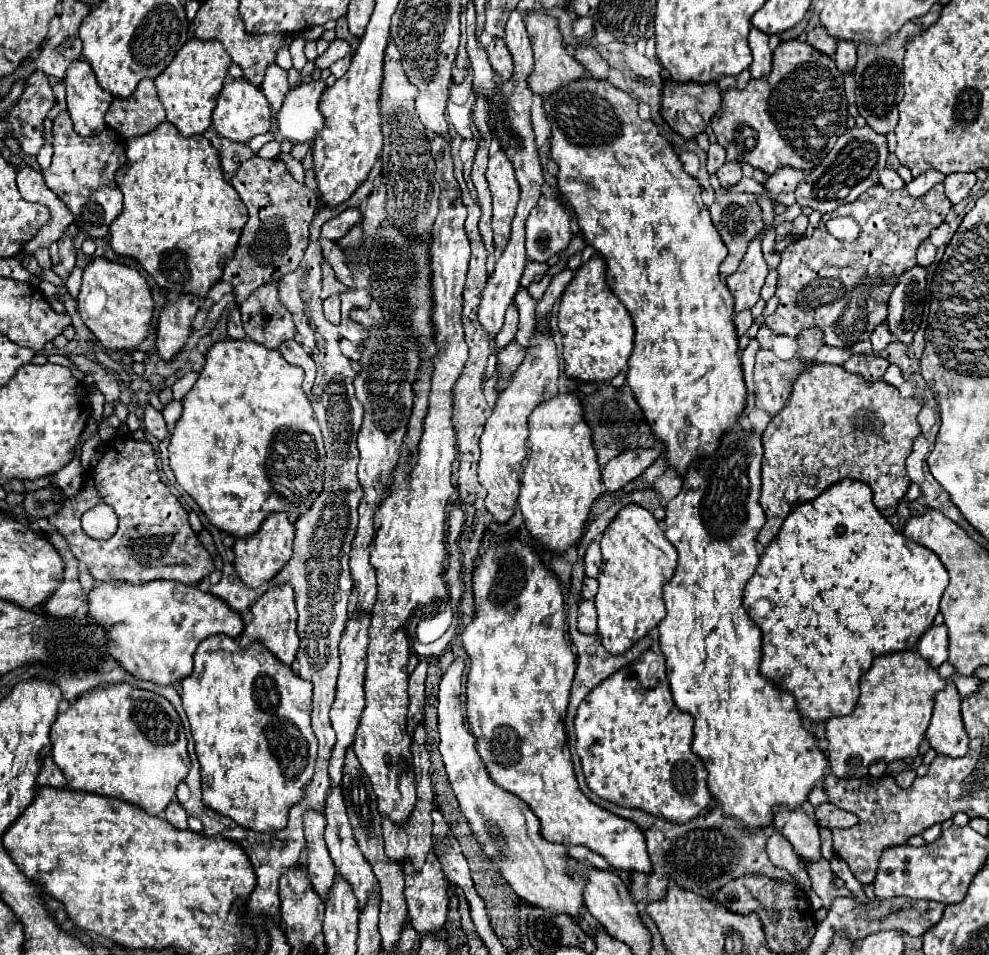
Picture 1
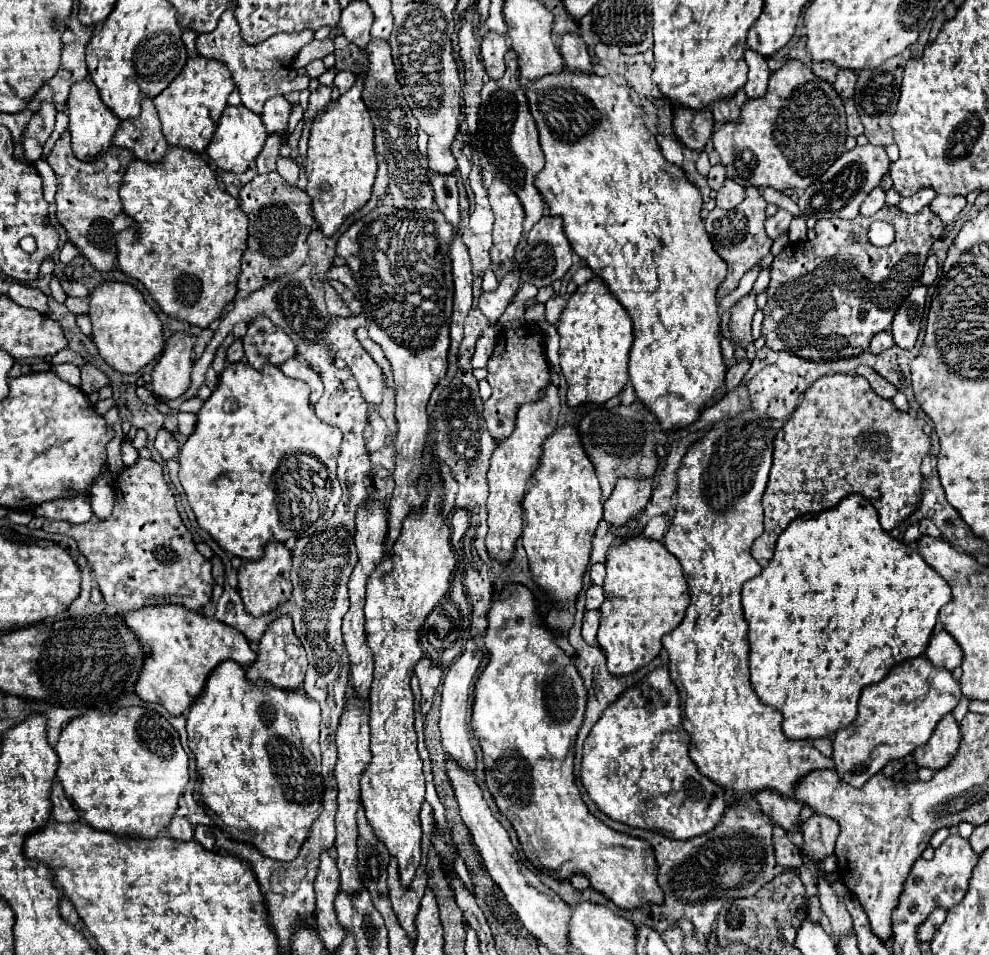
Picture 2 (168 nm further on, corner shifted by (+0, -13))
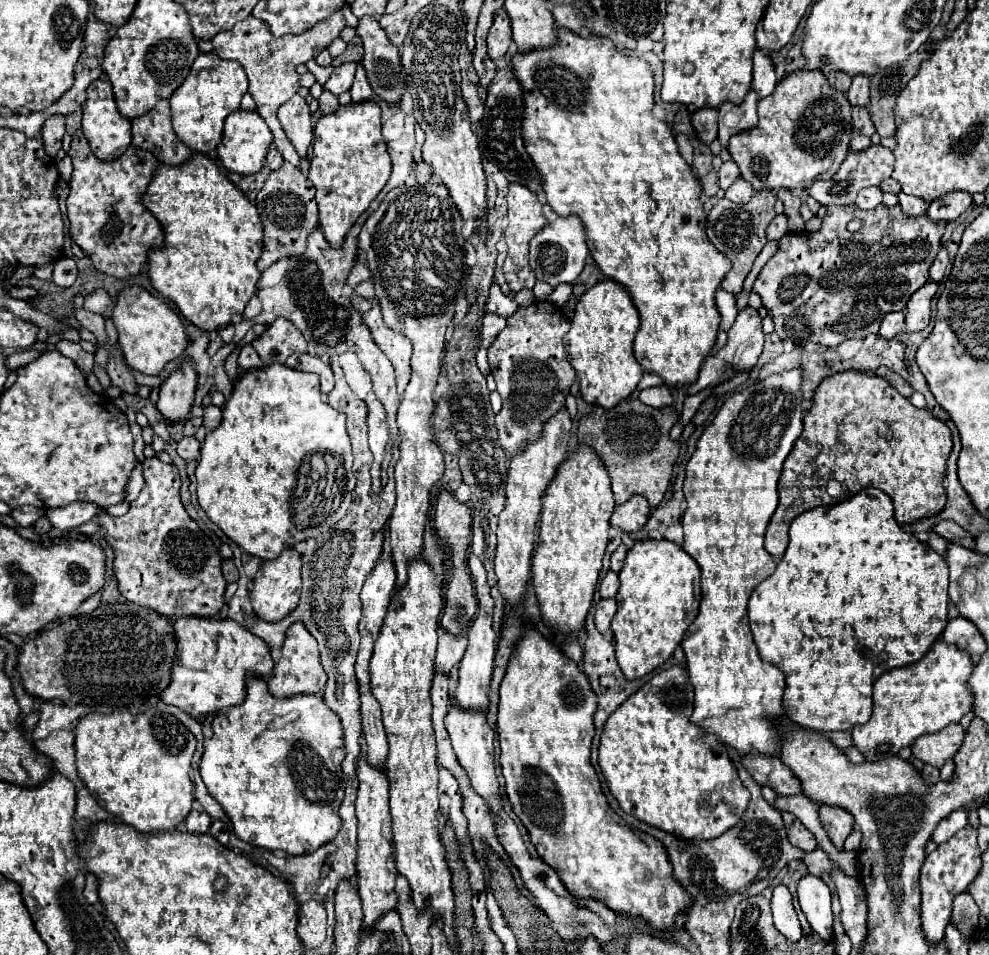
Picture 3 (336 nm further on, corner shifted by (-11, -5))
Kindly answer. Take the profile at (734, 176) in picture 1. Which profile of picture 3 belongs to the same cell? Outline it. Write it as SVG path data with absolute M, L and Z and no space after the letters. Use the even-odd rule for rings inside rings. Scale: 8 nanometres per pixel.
M735 180L727 190L725 190L725 198L735 202L735 204L747 204L747 200L751 200L753 196L753 188L743 180Z

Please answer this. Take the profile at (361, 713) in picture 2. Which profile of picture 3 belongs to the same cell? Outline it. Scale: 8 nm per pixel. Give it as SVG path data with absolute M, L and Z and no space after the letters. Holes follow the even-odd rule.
M359 758L359 792L357 792L357 820L359 820L359 850L357 850L357 890L363 904L363 926L375 926L383 912L395 910L395 846L391 844L391 814L389 814L389 782L383 772Z

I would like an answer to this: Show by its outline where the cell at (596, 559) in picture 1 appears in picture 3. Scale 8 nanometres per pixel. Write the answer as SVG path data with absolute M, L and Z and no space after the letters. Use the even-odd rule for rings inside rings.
M621 544L613 554L611 554L611 570L613 572L621 572L623 564L625 564L625 556L627 556L629 548L625 544Z

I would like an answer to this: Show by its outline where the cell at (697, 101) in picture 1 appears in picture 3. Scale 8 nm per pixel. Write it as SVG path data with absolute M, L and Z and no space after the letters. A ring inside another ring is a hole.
M715 108L697 110L691 118L691 124L697 132L697 138L703 144L711 144L717 138L717 110Z

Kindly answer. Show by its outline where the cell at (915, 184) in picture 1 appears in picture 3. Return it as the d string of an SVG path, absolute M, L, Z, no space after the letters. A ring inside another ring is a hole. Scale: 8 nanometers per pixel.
M899 192L899 206L905 216L919 216L919 214L925 214L929 204L917 196L909 196L905 192Z

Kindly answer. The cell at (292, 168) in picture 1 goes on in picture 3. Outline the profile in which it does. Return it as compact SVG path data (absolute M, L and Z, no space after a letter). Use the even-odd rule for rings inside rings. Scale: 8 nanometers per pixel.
M335 12L333 16L329 16L327 20L321 20L319 24L315 24L311 30L303 32L303 36L293 36L293 34L287 34L287 36L281 36L281 38L275 38L267 24L263 24L263 20L255 20L253 16L241 20L239 24L235 24L233 30L227 30L227 32L219 32L215 38L213 38L213 46L215 46L215 54L223 60L237 60L245 72L247 72L247 80L249 80L249 94L253 96L255 104L257 104L257 112L259 116L267 122L269 130L273 132L273 144L275 148L281 152L281 156L299 166L299 154L297 150L293 148L293 144L287 140L285 132L281 130L281 124L277 120L277 108L289 100L293 94L297 94L299 90L299 74L295 72L295 66L297 64L305 64L309 62L311 58L315 58L321 50L329 48L329 44L339 38L341 30L345 28L345 18L339 12Z

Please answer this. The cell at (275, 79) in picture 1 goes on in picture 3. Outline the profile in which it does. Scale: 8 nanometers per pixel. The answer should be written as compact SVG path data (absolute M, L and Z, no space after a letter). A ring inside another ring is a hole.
M299 94L291 96L291 100L287 100L287 102L283 102L279 106L277 118L281 122L283 132L287 134L287 138L291 140L291 144L299 152L299 156L305 158L307 148L309 148L309 144L313 140L311 112L309 112L309 106L307 106L305 98L299 96Z

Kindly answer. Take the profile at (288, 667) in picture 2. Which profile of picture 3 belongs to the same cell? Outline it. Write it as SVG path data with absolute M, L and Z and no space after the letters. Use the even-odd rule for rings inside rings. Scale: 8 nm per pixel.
M295 622L287 632L287 638L281 650L281 660L275 664L273 676L267 678L269 692L277 698L287 698L297 694L319 694L323 692L325 682L327 682L327 674L319 662L317 640L303 628L301 622Z

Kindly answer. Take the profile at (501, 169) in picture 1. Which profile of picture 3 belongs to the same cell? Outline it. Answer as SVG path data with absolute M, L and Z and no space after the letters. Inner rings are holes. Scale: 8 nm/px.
M509 184L509 194L507 194L507 228L505 228L505 240L507 240L507 258L503 264L503 272L505 272L505 280L509 284L509 288L513 292L519 292L523 288L533 288L535 286L535 274L531 272L529 266L529 240L547 224L545 216L543 216L543 204L539 202L537 194L527 190L523 184Z

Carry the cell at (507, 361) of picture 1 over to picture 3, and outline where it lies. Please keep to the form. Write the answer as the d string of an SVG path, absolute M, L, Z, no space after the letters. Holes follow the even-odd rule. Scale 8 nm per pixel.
M533 302L509 316L507 326L487 348L491 374L503 400L503 408L495 416L497 440L509 458L523 452L531 440L537 440L543 424L565 408L565 398L575 380L575 370L567 362L563 346L563 336L569 332L569 326L571 320L555 304Z

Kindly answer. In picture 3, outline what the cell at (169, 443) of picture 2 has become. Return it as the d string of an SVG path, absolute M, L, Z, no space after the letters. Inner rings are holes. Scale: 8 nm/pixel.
M183 438L179 444L177 444L177 454L183 458L183 460L195 460L199 458L199 450L201 450L201 442L197 438Z

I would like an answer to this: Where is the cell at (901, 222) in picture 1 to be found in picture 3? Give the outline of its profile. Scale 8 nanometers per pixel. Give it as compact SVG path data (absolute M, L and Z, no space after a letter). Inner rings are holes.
M879 204L873 210L857 210L855 206L827 206L827 214L819 230L785 234L779 240L779 248L763 266L759 278L755 280L753 292L761 296L763 306L773 318L775 332L781 340L793 340L795 344L815 342L835 348L843 340L877 334L879 324L887 312L905 308L911 294L929 280L929 268L941 248L943 232L945 222L931 222L925 214L907 218L899 206L885 208ZM853 218L863 220L863 228L857 232L847 230L847 224Z

